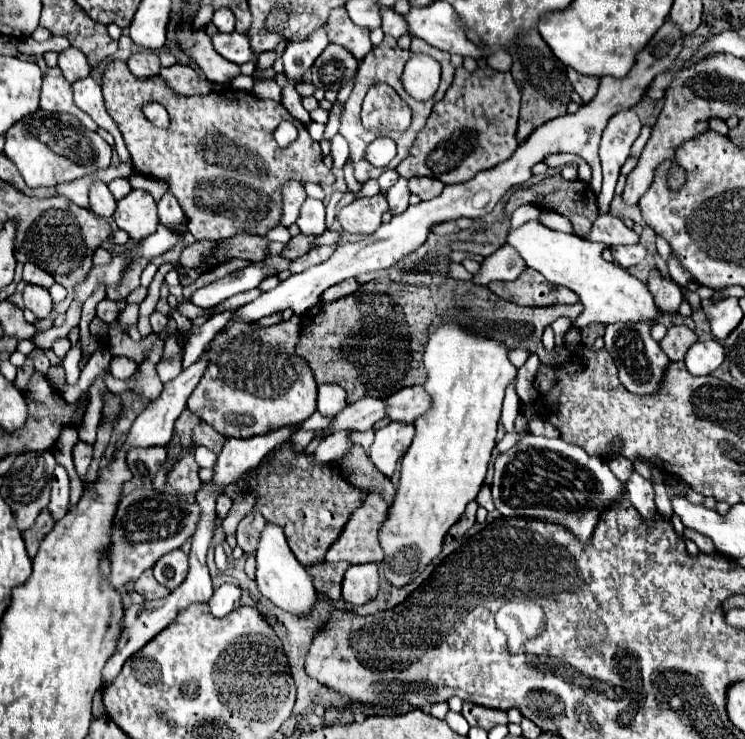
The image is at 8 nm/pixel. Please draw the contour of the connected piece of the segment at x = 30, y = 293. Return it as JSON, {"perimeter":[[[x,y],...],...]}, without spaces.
{"perimeter":[[[26,285],[24,289],[24,305],[30,309],[38,319],[46,319],[52,313],[52,297],[46,289],[38,285]]]}

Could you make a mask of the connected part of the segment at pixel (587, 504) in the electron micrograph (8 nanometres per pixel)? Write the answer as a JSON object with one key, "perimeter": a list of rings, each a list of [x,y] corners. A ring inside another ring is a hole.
{"perimeter":[[[522,433],[520,439],[510,451],[502,453],[494,463],[492,479],[492,497],[496,509],[504,517],[526,517],[550,521],[566,527],[574,537],[586,543],[602,513],[606,513],[614,503],[622,501],[626,483],[622,483],[600,457],[590,457],[584,449],[570,445],[566,441],[536,437]],[[544,439],[544,451],[542,441]]]}

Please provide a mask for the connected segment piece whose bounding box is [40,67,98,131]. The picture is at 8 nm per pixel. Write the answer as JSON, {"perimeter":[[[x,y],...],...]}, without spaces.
{"perimeter":[[[48,67],[42,77],[42,93],[40,93],[40,109],[44,111],[62,111],[80,119],[80,123],[88,129],[98,129],[98,125],[86,115],[82,109],[74,105],[72,85],[64,79],[60,67]]]}

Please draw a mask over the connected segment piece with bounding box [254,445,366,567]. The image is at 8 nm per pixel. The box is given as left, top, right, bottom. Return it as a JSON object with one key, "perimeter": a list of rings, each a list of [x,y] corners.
{"perimeter":[[[278,445],[274,457],[258,467],[258,489],[254,495],[256,509],[266,517],[266,521],[274,521],[284,529],[294,557],[304,567],[324,561],[328,547],[338,539],[350,515],[366,499],[362,491],[354,491],[354,487],[338,475],[336,465],[318,465],[310,457],[294,453],[290,445]]]}

